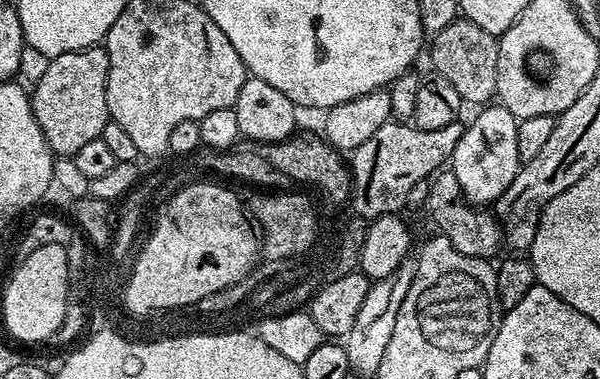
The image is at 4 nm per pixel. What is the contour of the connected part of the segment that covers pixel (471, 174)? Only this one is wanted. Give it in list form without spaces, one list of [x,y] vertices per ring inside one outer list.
[[[490,104],[479,110],[482,111],[471,120],[470,126],[468,122],[468,125],[463,129],[460,136],[460,144],[456,144],[452,159],[452,169],[456,180],[460,180],[460,188],[469,202],[493,204],[506,191],[508,184],[512,184],[512,180],[518,174],[520,163],[516,152],[516,128],[518,127],[519,119],[514,118],[512,112],[508,112],[508,108],[504,108],[501,104]]]

